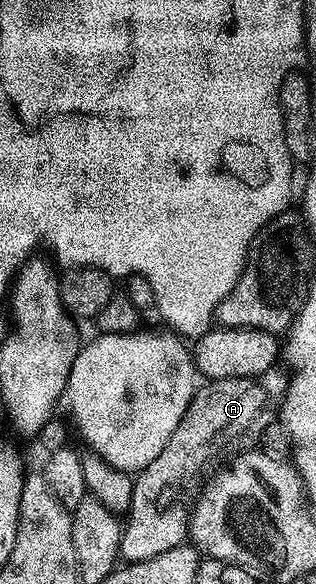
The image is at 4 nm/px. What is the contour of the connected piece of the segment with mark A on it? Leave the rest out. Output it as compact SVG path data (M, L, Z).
M273 368L265 371L259 377L208 380L203 383L207 385L200 384L196 388L185 415L181 415L181 419L177 423L177 431L173 431L173 435L169 435L169 443L165 443L165 447L161 447L161 455L157 455L157 459L153 459L153 463L140 469L134 478L133 499L130 509L125 514L123 538L119 540L119 555L124 562L153 559L153 555L161 555L161 551L169 551L188 540L189 501L187 505L187 493L183 488L198 475L203 461L209 460L218 449L223 449L226 445L254 446L251 444L274 421L276 424L283 396L287 393L288 382L288 378L282 377L279 372L278 368Z

